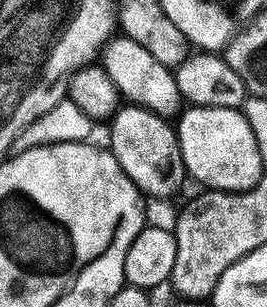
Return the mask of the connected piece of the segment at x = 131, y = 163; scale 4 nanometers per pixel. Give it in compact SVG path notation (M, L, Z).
M126 104L113 115L108 149L120 168L134 181L143 195L164 198L187 177L178 136L165 117L139 104Z

